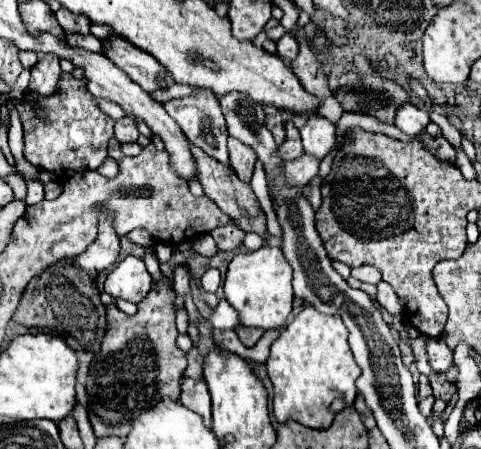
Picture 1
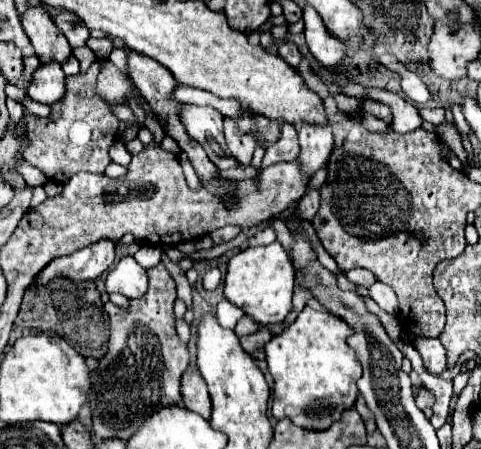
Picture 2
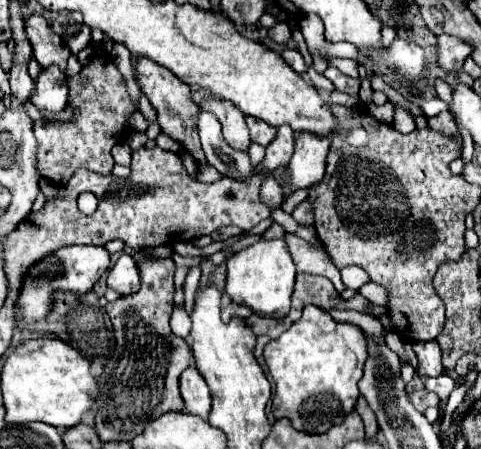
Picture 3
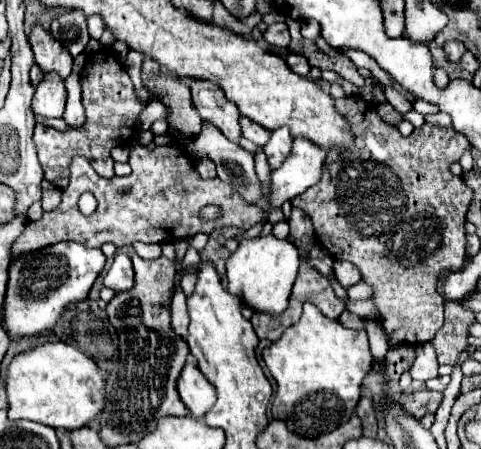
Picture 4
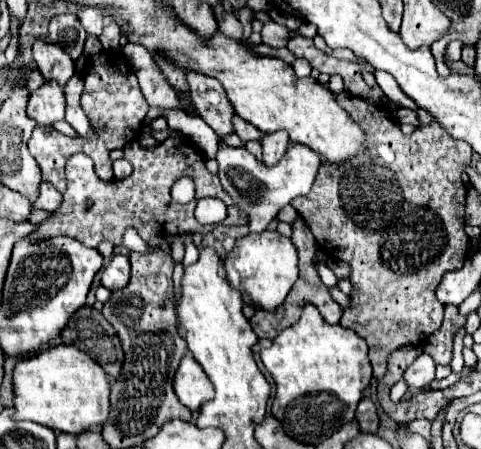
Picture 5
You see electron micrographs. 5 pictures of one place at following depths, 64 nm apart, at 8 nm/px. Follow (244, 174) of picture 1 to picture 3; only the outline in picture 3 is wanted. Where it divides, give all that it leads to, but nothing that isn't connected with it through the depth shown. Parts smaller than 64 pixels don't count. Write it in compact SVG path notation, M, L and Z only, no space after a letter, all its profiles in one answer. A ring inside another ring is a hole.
M200 88L198 92L204 92L204 100L200 102L200 110L212 112L218 118L218 122L222 124L222 132L224 132L226 142L232 148L246 152L246 148L250 144L250 136L248 136L248 128L244 122L244 114L232 102L222 100L208 90Z

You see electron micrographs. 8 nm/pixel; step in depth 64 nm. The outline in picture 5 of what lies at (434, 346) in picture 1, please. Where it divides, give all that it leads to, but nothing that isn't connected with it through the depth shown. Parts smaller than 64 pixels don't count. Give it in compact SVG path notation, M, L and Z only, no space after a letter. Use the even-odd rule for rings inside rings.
M420 354L414 364L404 372L404 380L408 384L408 388L414 388L414 390L424 390L430 386L430 382L434 380L434 370L436 370L436 364L432 360L432 356L428 354Z

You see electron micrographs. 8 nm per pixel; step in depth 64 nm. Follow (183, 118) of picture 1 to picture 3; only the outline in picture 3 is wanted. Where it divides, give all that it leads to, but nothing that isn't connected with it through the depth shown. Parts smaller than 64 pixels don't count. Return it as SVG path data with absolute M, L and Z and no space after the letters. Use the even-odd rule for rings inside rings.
M200 112L198 130L200 130L200 142L206 162L214 166L222 176L240 182L248 182L254 176L254 166L250 162L250 156L246 152L234 150L224 140L220 124L214 114Z

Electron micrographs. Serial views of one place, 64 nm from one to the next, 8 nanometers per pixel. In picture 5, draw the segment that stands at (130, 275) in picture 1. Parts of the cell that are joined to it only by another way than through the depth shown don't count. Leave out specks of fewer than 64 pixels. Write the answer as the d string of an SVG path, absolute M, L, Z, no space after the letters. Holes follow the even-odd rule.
M114 256L112 262L104 268L102 286L108 290L118 290L128 284L130 278L130 262L126 256Z

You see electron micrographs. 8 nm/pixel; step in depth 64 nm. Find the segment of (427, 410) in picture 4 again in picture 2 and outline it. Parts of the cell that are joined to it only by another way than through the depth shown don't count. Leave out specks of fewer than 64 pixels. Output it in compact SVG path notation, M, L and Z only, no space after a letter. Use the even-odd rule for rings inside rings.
M420 388L418 394L416 394L416 406L420 410L424 410L424 408L430 408L432 404L434 404L434 394L430 390L426 390L426 388Z

